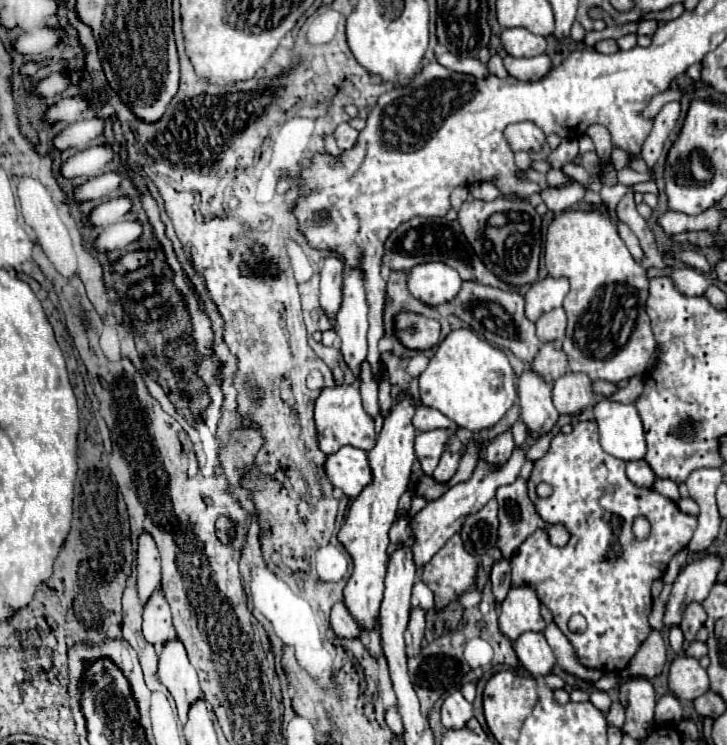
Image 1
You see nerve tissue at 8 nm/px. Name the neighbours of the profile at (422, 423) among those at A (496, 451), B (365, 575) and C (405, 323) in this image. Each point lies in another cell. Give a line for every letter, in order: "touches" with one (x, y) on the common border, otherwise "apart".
A: apart
B: touches (412, 419)
C: apart

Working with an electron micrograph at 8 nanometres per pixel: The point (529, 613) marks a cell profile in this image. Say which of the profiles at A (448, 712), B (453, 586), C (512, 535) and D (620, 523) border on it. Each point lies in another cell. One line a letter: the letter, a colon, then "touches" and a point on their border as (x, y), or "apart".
A: apart
B: apart
C: apart
D: touches (533, 589)

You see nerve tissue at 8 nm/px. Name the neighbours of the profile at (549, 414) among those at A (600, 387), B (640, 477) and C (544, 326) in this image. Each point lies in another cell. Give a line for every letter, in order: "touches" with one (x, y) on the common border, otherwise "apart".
A: apart
B: apart
C: apart

